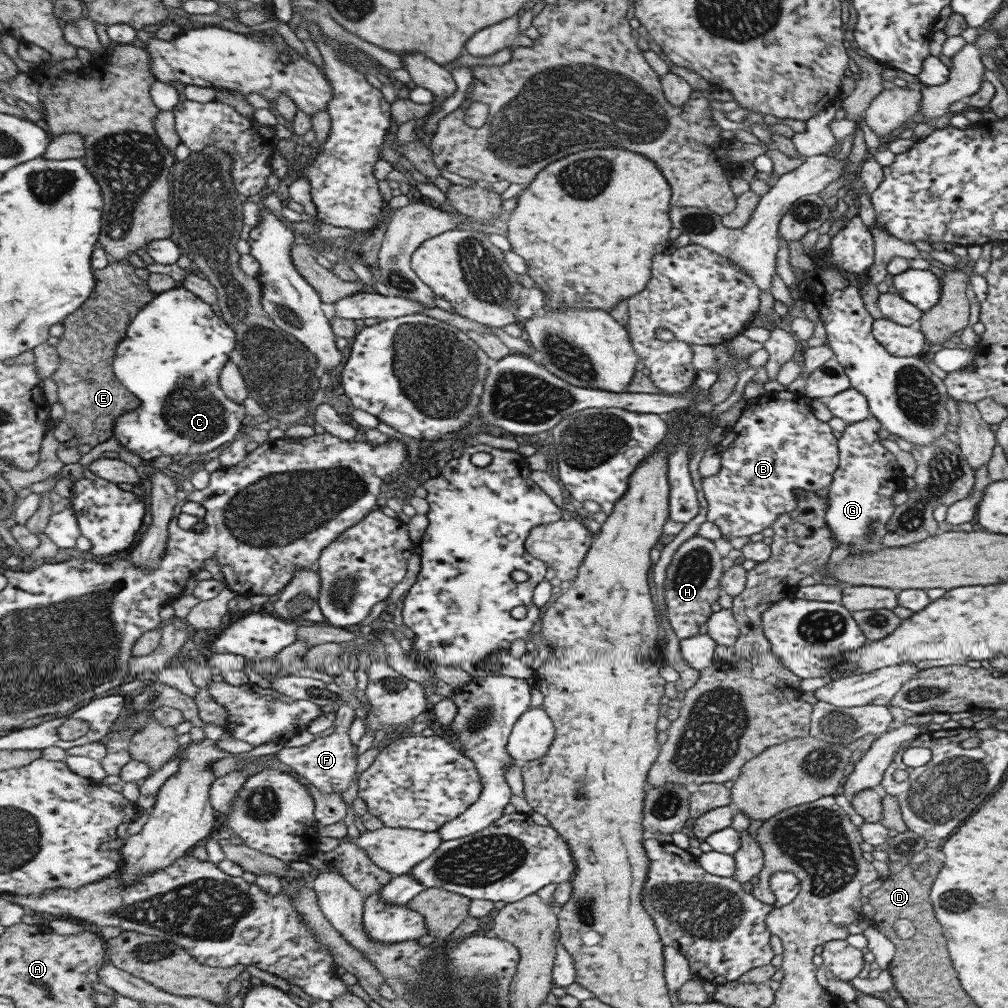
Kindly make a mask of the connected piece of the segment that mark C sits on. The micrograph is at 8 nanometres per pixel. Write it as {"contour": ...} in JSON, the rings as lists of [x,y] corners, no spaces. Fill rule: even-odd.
{"contour":[[[181,284],[156,293],[129,322],[124,338],[118,342],[112,356],[115,378],[140,400],[137,408],[121,413],[112,424],[112,436],[119,444],[143,458],[189,454],[199,456],[199,462],[229,444],[239,432],[244,420],[243,405],[228,399],[218,385],[221,368],[235,346],[234,334],[221,318],[213,313],[214,307],[201,301]]]}

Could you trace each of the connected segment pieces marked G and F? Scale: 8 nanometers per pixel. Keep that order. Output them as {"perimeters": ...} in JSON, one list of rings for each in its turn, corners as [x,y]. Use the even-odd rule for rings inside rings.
{"perimeters":[[[[869,416],[857,422],[846,423],[841,436],[836,440],[838,464],[827,487],[828,509],[825,511],[824,519],[838,545],[849,544],[851,546],[849,553],[877,552],[883,548],[880,538],[883,538],[885,534],[885,523],[894,509],[889,497],[903,487],[905,477],[899,469],[895,457],[879,443],[877,430],[880,427],[881,423],[875,417]]],[[[342,705],[334,713],[333,732],[325,738],[315,738],[305,746],[297,748],[281,748],[277,752],[278,759],[286,764],[293,772],[312,784],[317,790],[329,795],[332,792],[343,792],[357,772],[356,748],[351,744],[347,731],[355,718],[354,711],[347,705]]]]}

